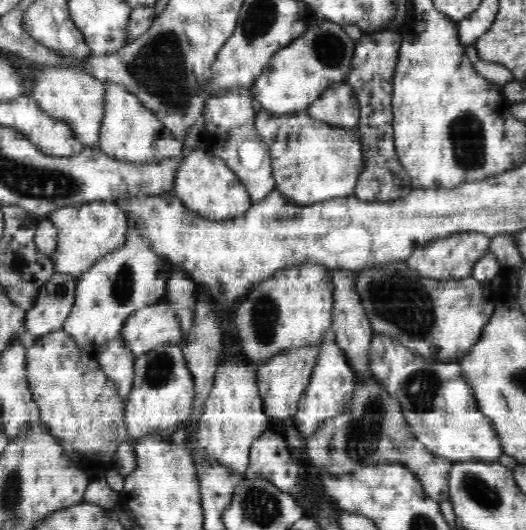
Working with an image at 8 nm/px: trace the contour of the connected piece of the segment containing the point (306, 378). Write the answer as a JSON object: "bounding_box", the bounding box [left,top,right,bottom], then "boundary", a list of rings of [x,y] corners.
{"bounding_box":[258,343,322,420],"boundary":[[[322,343],[312,345],[308,348],[298,348],[292,351],[280,353],[271,360],[259,363],[258,367],[258,388],[261,394],[264,411],[271,420],[290,419],[298,411],[298,403],[306,392],[307,386],[314,372],[316,359],[322,350]]]}

